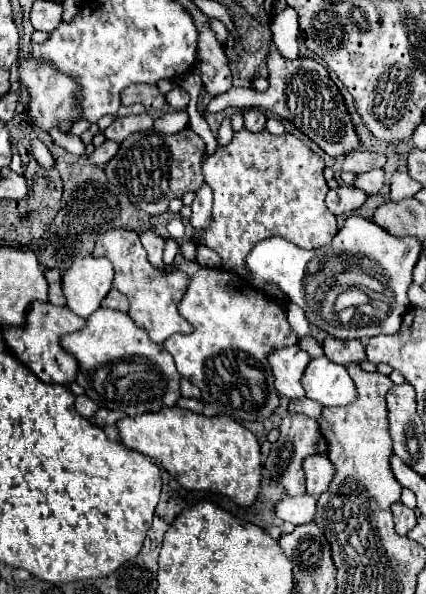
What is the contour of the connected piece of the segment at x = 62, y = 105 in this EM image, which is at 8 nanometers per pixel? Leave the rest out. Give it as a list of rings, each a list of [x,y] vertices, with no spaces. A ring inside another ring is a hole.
[[[34,58],[30,60],[22,60],[20,62],[20,84],[26,86],[26,90],[30,92],[30,106],[24,112],[24,126],[34,124],[40,130],[48,132],[50,128],[56,128],[60,120],[80,120],[78,110],[74,108],[74,94],[80,92],[80,86],[66,78],[64,74],[58,74],[58,70],[54,70],[52,66],[38,66],[38,62],[34,62]]]

